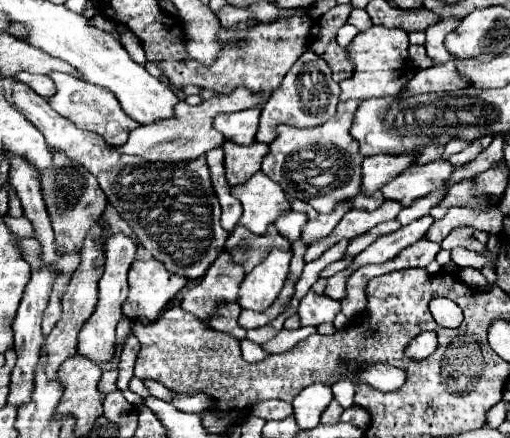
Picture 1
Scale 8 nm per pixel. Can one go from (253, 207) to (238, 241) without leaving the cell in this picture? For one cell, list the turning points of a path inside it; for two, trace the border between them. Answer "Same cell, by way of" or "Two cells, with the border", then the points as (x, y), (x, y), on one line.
Two cells, with the border (238, 225), (245, 226), (253, 234), (258, 235), (265, 235), (268, 227), (274, 225)

